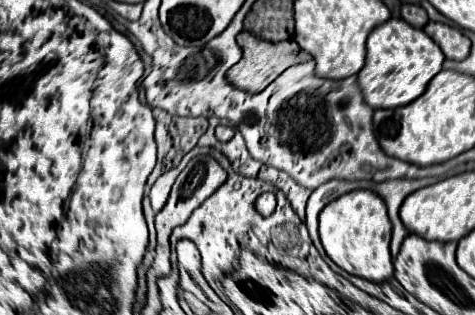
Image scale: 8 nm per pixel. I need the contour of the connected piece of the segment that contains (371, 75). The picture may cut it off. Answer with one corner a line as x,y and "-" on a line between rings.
389,18
387,22
379,24
367,38
367,62
365,66
359,70
357,74
357,82
363,90
363,98
371,108
399,108
405,106
409,102
413,102
415,98
419,98
423,94
423,90
427,88
429,80
441,70
445,56
441,52
441,48
419,28
409,26
407,22
403,22
401,18

